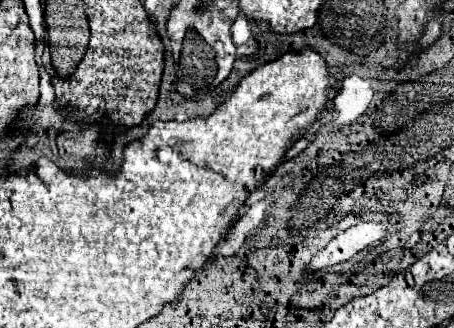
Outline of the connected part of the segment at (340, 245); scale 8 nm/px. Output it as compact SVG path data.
M359 222L349 230L339 232L317 256L311 260L309 270L327 268L353 258L357 252L379 244L385 238L385 228L375 222Z

